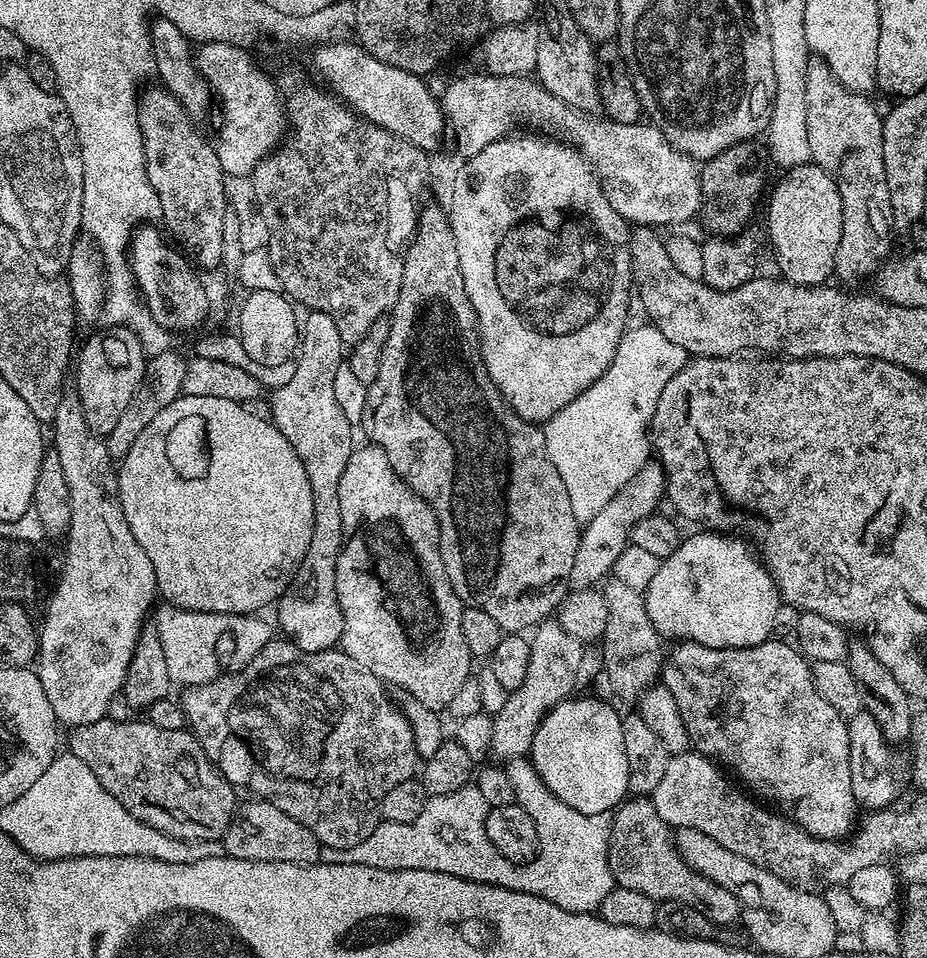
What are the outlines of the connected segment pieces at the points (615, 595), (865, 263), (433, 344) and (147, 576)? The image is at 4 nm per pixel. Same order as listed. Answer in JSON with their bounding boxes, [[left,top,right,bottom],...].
[[600,576,664,702],[806,58,897,286],[362,204,582,634],[34,394,158,729]]

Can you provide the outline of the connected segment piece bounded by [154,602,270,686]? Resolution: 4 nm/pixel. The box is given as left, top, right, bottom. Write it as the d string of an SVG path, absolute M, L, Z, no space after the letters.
M167 602L161 603L155 609L154 625L162 642L170 678L176 686L205 684L221 675L222 665L216 651L218 650L218 638L222 638L222 634L239 633L239 647L249 648L253 653L262 650L262 646L270 639L269 633L264 633L265 625L259 619L249 618L247 615L227 616L217 612L195 612Z

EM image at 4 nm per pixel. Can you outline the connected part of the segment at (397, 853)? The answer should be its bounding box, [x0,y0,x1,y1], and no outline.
[320,758,614,913]

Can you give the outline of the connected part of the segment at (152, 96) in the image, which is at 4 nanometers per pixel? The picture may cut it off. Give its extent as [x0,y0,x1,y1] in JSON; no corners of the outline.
[138,86,230,269]

